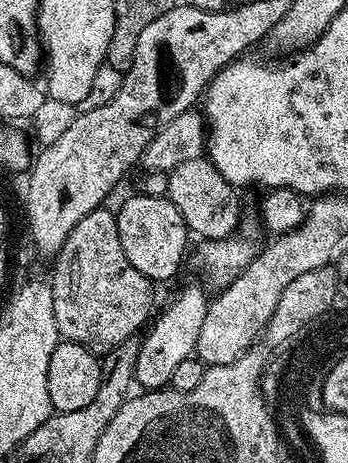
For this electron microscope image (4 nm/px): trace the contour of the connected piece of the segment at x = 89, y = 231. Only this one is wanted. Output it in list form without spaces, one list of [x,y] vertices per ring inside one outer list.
[[[100,208],[86,214],[77,228],[69,232],[53,262],[55,271],[49,275],[49,281],[60,339],[86,346],[102,356],[125,340],[136,337],[148,325],[153,314],[153,283],[129,264],[129,256],[125,256],[125,248],[121,248],[117,220],[112,211]]]

